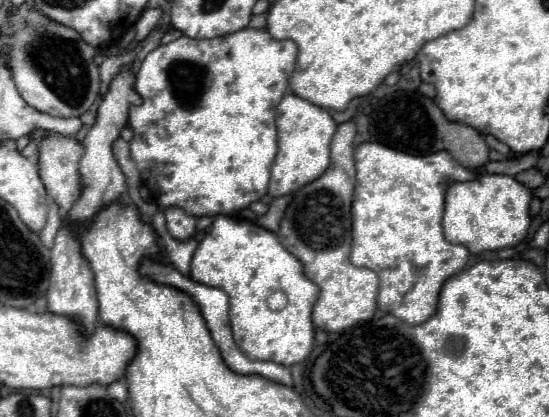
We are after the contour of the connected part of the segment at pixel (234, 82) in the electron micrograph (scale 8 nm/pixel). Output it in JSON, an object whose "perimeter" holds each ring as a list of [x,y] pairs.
{"perimeter":[[[244,28],[238,32],[232,32],[228,36],[220,36],[220,38],[212,38],[212,40],[194,40],[188,36],[182,36],[166,46],[158,46],[156,50],[152,50],[138,74],[136,74],[136,82],[134,82],[134,90],[138,92],[138,96],[142,98],[140,106],[132,106],[128,110],[128,126],[134,132],[134,138],[130,140],[130,152],[132,158],[138,166],[140,178],[144,176],[146,186],[150,188],[152,196],[156,196],[156,202],[162,210],[170,208],[170,206],[178,206],[184,208],[184,212],[188,212],[190,216],[232,216],[234,212],[248,208],[252,202],[260,200],[266,190],[268,190],[268,180],[270,180],[270,168],[272,168],[272,160],[276,156],[276,124],[274,124],[274,116],[276,116],[276,104],[280,104],[284,92],[286,92],[286,84],[288,84],[288,76],[294,70],[296,64],[296,54],[298,48],[292,40],[272,40],[272,36],[266,30],[252,30],[252,28]]]}

